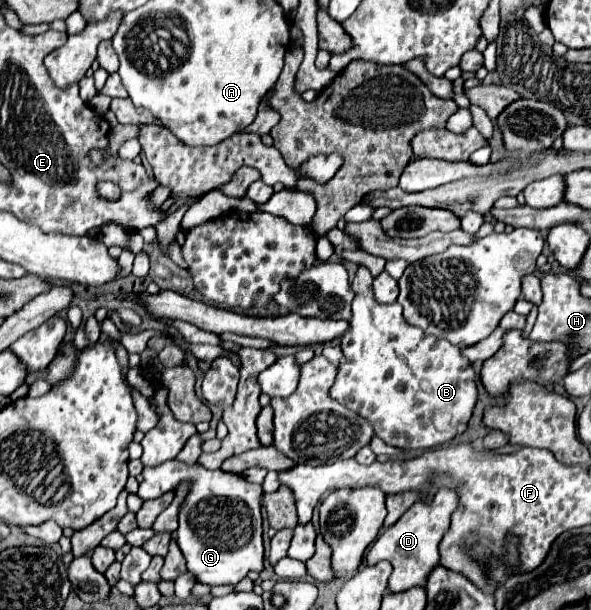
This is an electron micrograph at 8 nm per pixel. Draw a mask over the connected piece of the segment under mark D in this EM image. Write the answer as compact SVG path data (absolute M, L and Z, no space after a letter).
M438 491L432 503L414 503L392 527L388 527L380 537L374 541L366 555L366 565L376 565L378 561L392 563L392 575L388 579L388 593L402 593L412 587L424 587L428 575L438 565L438 545L444 533L448 531L450 515L458 507L456 495L452 491Z

